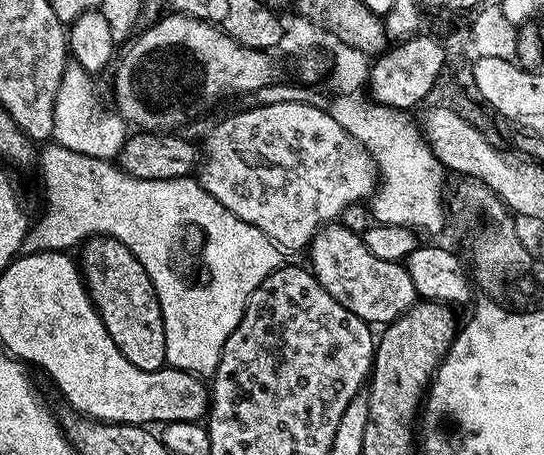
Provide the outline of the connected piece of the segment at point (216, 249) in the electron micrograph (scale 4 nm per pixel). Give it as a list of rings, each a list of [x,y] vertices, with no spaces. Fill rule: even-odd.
[[[54,141],[44,144],[40,148],[39,163],[41,159],[41,179],[45,182],[45,216],[30,226],[25,239],[21,243],[21,251],[26,255],[33,255],[36,251],[64,251],[72,252],[80,248],[82,242],[92,235],[113,235],[143,265],[143,269],[161,269],[161,283],[165,283],[165,291],[173,295],[177,287],[185,291],[185,299],[189,299],[189,307],[161,307],[163,325],[165,326],[165,361],[174,371],[186,371],[198,377],[212,377],[219,365],[219,357],[223,353],[223,345],[227,345],[227,337],[239,325],[245,312],[247,301],[251,293],[262,283],[267,276],[276,271],[283,263],[283,252],[276,243],[273,243],[255,225],[235,217],[231,209],[223,209],[211,193],[201,188],[196,178],[160,179],[147,181],[139,177],[131,177],[119,169],[116,162],[100,159],[99,157],[84,156],[72,149]],[[183,225],[197,225],[199,237],[207,243],[207,263],[197,265],[197,261],[187,261],[183,265],[175,265],[171,253],[185,243],[179,235]]]

